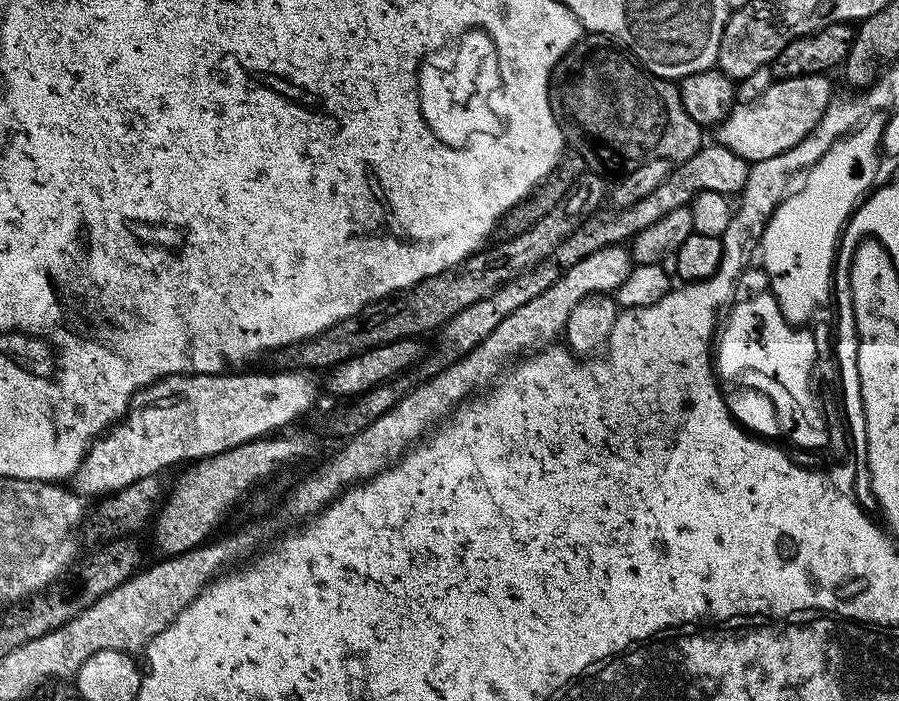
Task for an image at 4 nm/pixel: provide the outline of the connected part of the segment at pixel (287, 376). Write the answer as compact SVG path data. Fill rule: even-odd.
M240 370L237 376L228 376L229 374L198 374L197 376L167 376L164 380L156 380L152 384L147 384L141 392L136 393L132 398L132 403L128 406L128 411L124 417L117 420L103 436L92 441L88 448L88 452L84 455L83 462L78 466L74 477L75 491L83 494L85 497L103 498L113 492L120 492L126 486L130 486L134 482L138 482L138 478L146 478L163 473L163 468L170 468L174 464L183 465L185 462L195 462L197 460L205 460L208 456L214 454L222 454L226 450L230 450L234 446L242 446L251 440L258 440L262 436L279 433L281 430L287 429L312 403L316 400L316 380L315 375L309 374L304 370L293 370L291 372L282 372L279 370L267 370L268 372L244 372L248 370Z

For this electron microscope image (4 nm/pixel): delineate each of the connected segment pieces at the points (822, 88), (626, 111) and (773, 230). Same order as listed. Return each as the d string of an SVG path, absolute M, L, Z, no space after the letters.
M821 74L776 80L754 102L737 103L729 108L726 119L715 125L715 143L726 146L726 150L734 150L734 154L749 162L774 158L774 154L798 146L798 142L818 126L818 118L826 114L826 106L834 98L828 79L827 75Z
M581 35L578 43L556 63L548 80L548 97L567 143L576 149L591 171L592 168L596 172L609 168L615 174L623 174L651 160L679 162L690 158L690 154L702 147L701 125L686 114L679 87L673 81L663 80L648 71L627 51L613 46L607 36Z
M873 114L847 136L835 140L820 161L808 169L803 177L804 185L797 192L796 189L789 191L774 210L764 235L758 241L758 260L769 275L767 287L779 313L800 316L811 304L818 302L822 294L829 292L836 228L840 228L848 204L856 200L856 192L872 180L880 125L881 120Z

